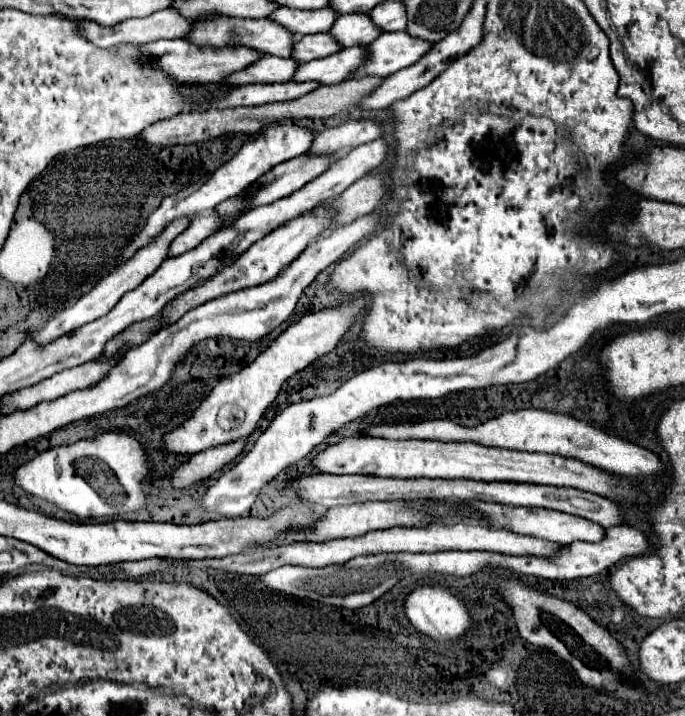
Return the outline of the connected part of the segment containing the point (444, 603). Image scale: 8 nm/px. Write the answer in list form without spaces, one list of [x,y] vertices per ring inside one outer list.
[[[420,587],[420,589],[416,589],[414,593],[410,593],[406,597],[404,611],[406,611],[406,617],[410,619],[410,623],[420,633],[424,633],[436,641],[456,641],[466,633],[466,629],[472,623],[466,605],[444,587]]]

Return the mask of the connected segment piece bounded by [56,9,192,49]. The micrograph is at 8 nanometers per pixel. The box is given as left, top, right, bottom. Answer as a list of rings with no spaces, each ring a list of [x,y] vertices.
[[[162,9],[162,11],[156,11],[148,17],[134,17],[134,19],[126,19],[126,21],[120,21],[116,23],[114,27],[104,27],[104,25],[98,25],[90,19],[76,19],[76,17],[66,17],[66,15],[56,15],[60,19],[68,19],[72,21],[80,35],[84,39],[88,39],[92,45],[96,47],[114,47],[114,45],[122,45],[122,43],[134,43],[134,45],[140,45],[140,43],[150,43],[150,41],[158,41],[158,39],[182,39],[184,37],[184,31],[188,27],[192,27],[192,21],[184,19],[182,15],[178,15],[178,11],[172,11],[172,9]]]

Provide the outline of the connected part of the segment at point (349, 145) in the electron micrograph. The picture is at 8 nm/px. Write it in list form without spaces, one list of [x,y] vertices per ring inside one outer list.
[[[344,121],[340,127],[318,133],[308,149],[308,155],[346,155],[358,145],[370,143],[380,137],[380,125],[374,121]]]

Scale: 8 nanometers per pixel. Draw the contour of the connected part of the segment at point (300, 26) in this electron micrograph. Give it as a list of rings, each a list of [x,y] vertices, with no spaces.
[[[278,7],[272,15],[268,15],[270,21],[282,25],[292,35],[312,35],[312,33],[326,33],[328,27],[336,21],[338,15],[332,15],[328,7],[316,9],[316,11],[292,11],[288,7]]]

